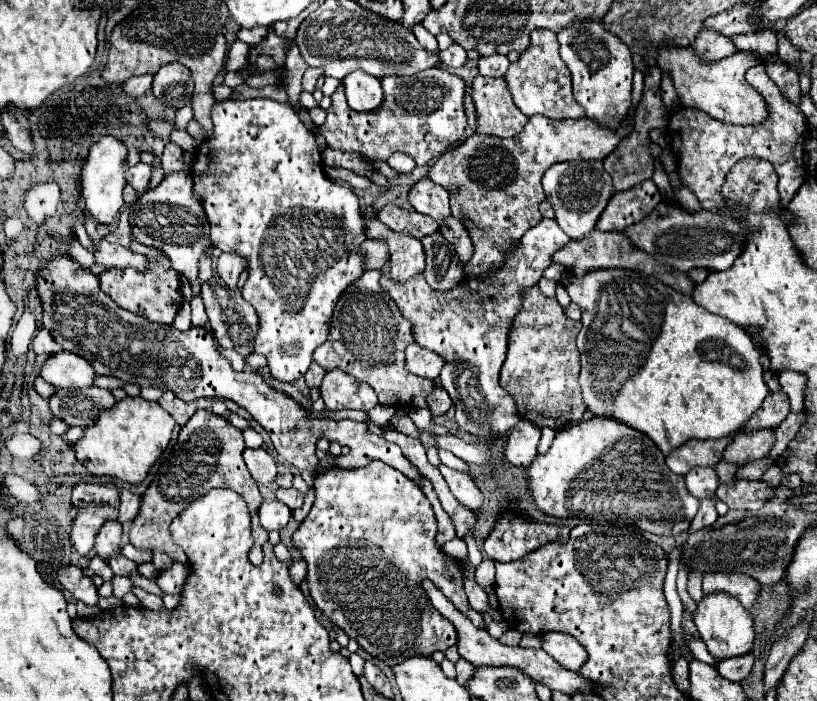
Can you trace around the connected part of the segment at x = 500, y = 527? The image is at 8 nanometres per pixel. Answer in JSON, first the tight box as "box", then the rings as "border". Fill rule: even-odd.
{"box":[485,512,569,562],"border":[[[507,512],[499,518],[495,530],[485,540],[485,554],[495,562],[511,562],[545,544],[565,544],[567,540],[569,526],[543,526]]]}

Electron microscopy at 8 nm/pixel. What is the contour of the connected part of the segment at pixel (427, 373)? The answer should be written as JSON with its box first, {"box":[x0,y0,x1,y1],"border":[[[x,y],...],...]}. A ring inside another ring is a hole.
{"box":[405,344,443,380],"border":[[[409,344],[405,348],[405,368],[415,376],[435,380],[443,368],[443,360],[435,352],[425,352],[417,344]]]}

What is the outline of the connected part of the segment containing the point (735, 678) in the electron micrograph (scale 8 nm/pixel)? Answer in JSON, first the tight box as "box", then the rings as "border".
{"box":[717,654,753,682],"border":[[[743,654],[743,656],[735,656],[735,658],[727,658],[727,660],[721,660],[719,666],[717,666],[717,672],[723,676],[723,678],[729,678],[731,682],[743,682],[751,668],[753,668],[753,654]]]}

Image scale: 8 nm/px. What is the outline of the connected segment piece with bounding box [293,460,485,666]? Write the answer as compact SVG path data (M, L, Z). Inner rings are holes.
M375 460L373 464L355 470L343 470L337 466L329 468L327 472L317 474L315 490L315 504L293 534L293 544L309 564L307 584L313 602L335 626L339 626L349 638L357 640L365 652L391 666L409 656L431 656L437 650L445 652L449 646L457 644L457 634L453 634L449 620L429 608L429 600L425 600L425 592L421 592L423 578L431 578L441 590L455 590L457 608L471 610L471 622L485 628L483 616L471 606L467 608L463 564L457 564L455 558L443 554L435 546L437 520L429 500L413 480Z

